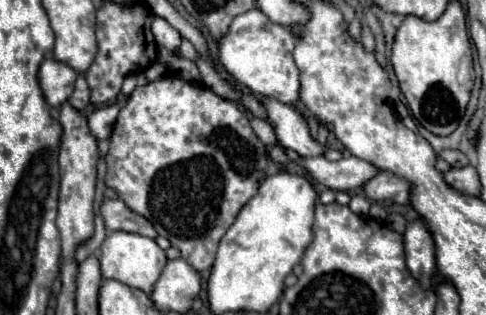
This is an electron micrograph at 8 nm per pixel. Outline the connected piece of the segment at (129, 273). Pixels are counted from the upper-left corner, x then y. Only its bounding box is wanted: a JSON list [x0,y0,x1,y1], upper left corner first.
[100,231,166,293]

